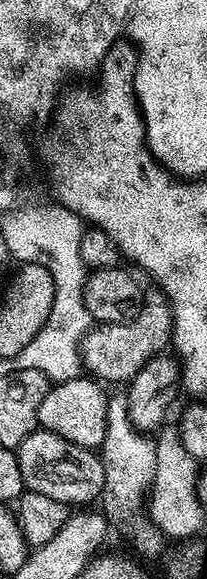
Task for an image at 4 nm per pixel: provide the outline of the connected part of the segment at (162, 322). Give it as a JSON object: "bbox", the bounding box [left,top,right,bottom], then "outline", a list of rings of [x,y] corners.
{"bbox":[81,287,173,382],"outline":[[[156,287],[144,294],[141,310],[135,319],[126,321],[124,325],[98,324],[89,336],[81,343],[81,359],[84,368],[98,382],[132,381],[151,358],[164,354],[173,336],[173,309],[165,292]]]}

